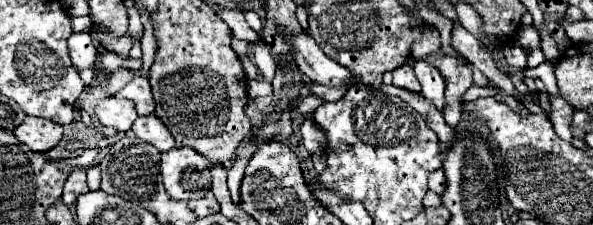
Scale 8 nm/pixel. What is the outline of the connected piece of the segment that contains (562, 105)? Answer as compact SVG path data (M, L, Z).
M549 95L551 104L551 113L549 119L560 138L567 142L571 142L573 135L569 125L574 109L562 97Z

